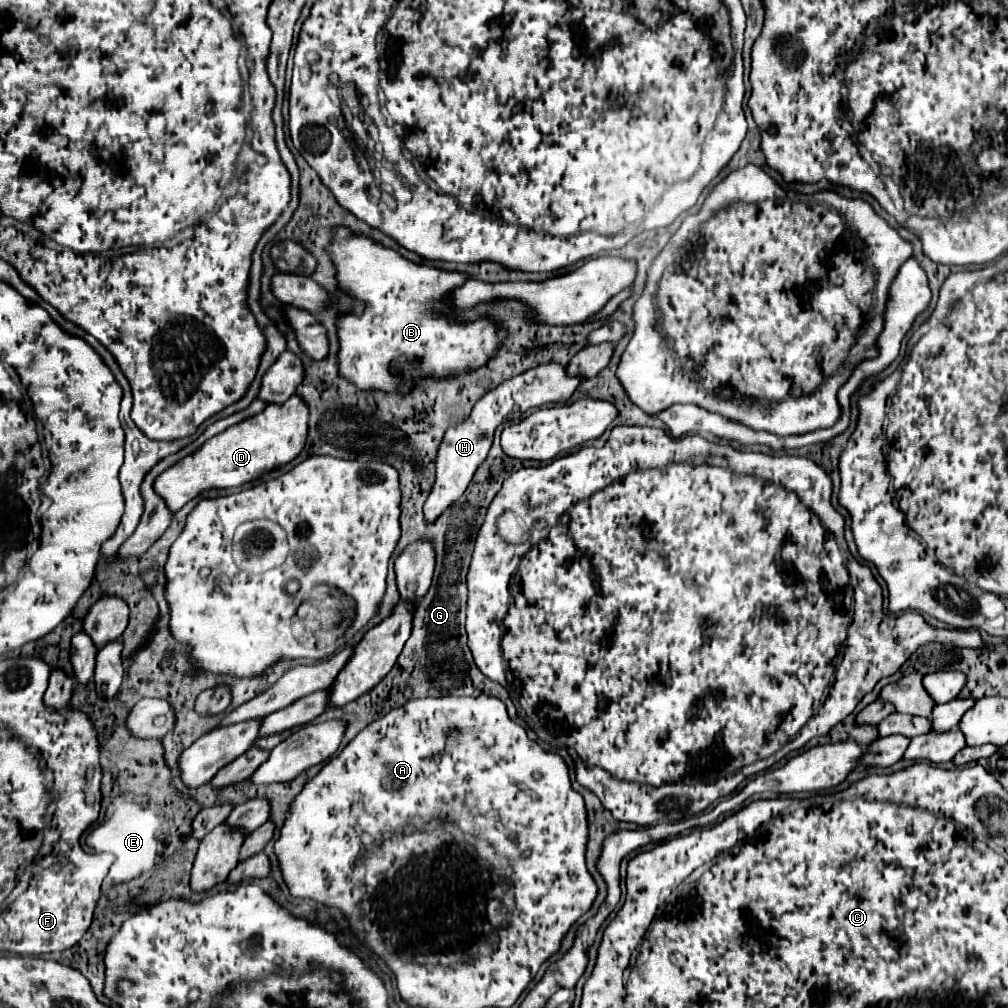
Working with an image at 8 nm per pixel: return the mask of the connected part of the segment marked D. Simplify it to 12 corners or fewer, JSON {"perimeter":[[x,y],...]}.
{"perimeter":[[294,395],[208,439],[156,479],[176,513],[302,453]]}

